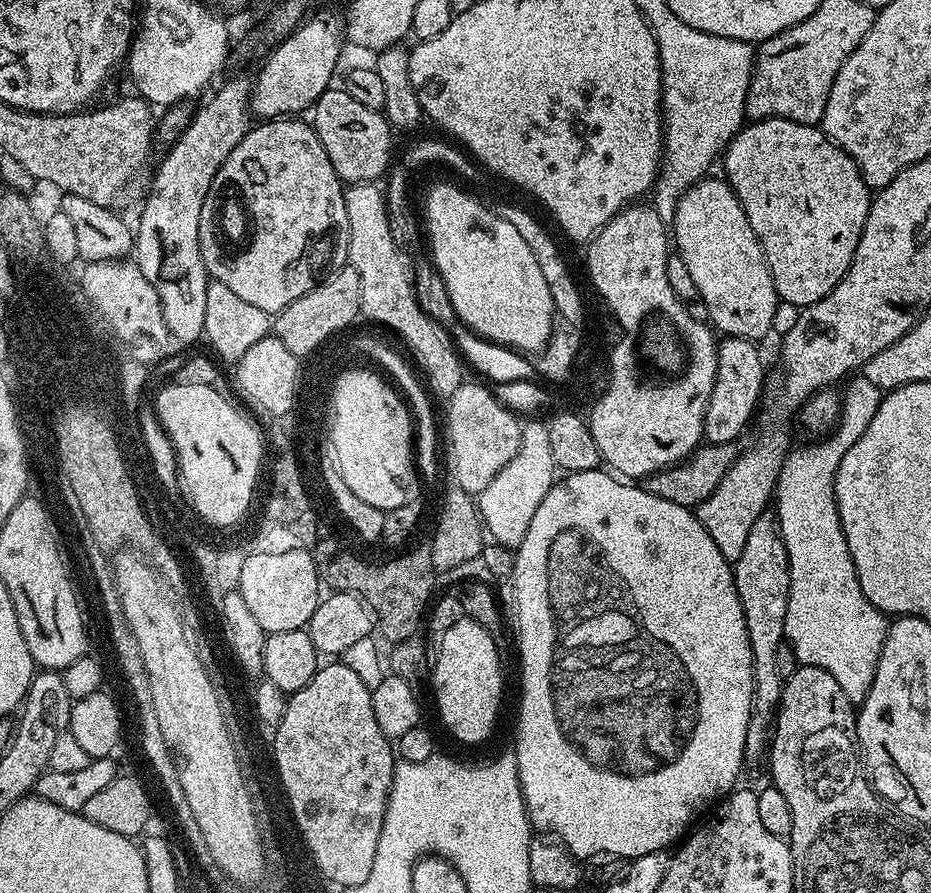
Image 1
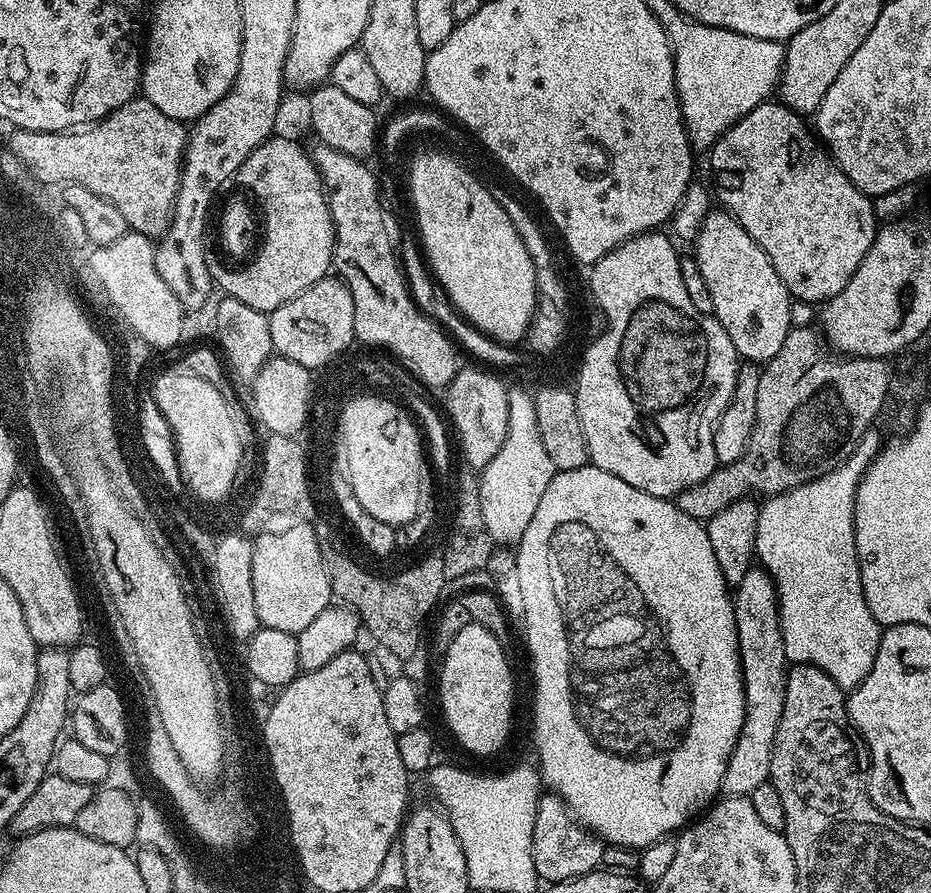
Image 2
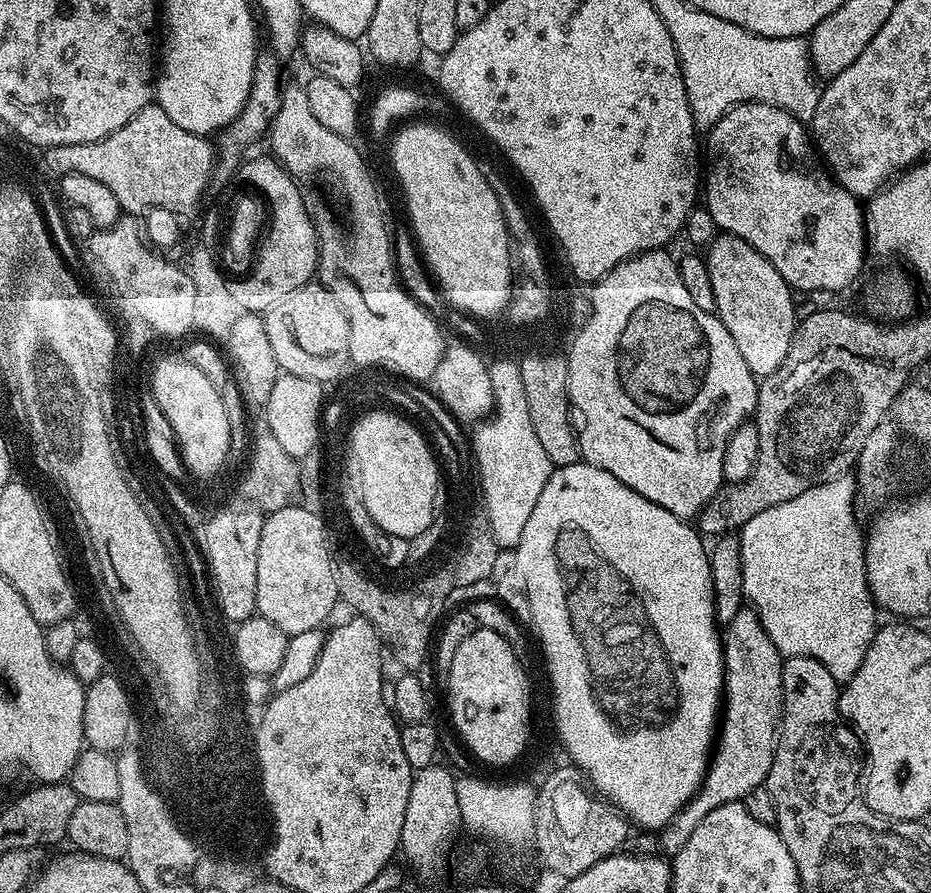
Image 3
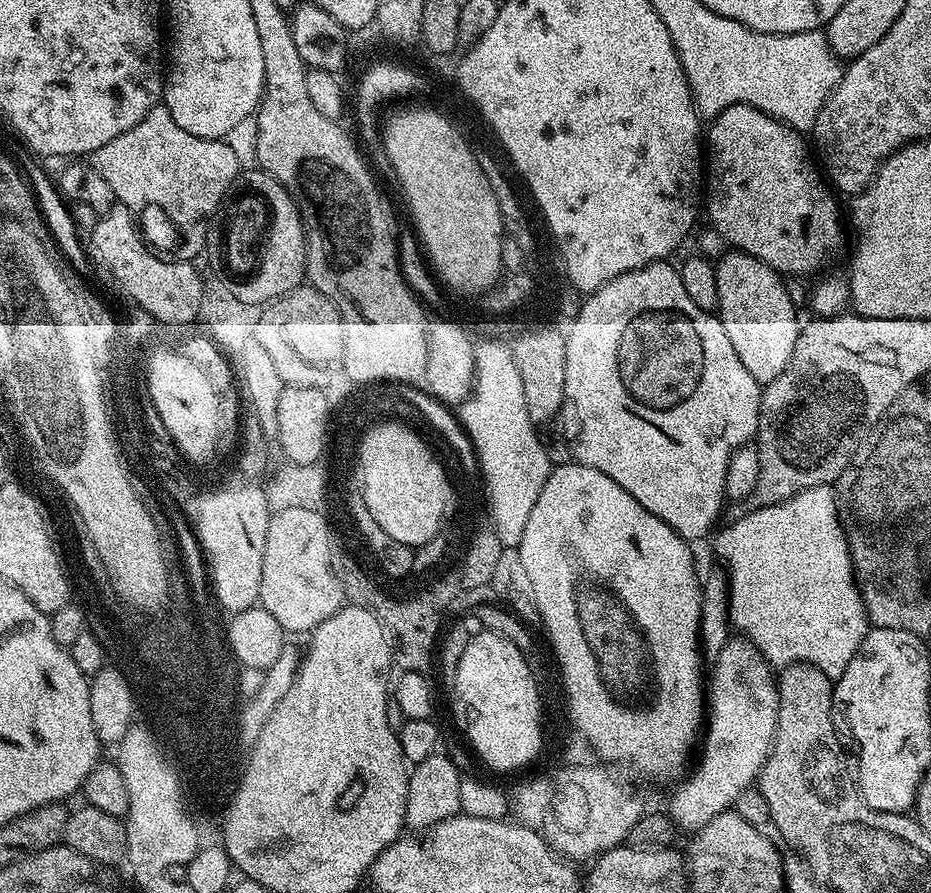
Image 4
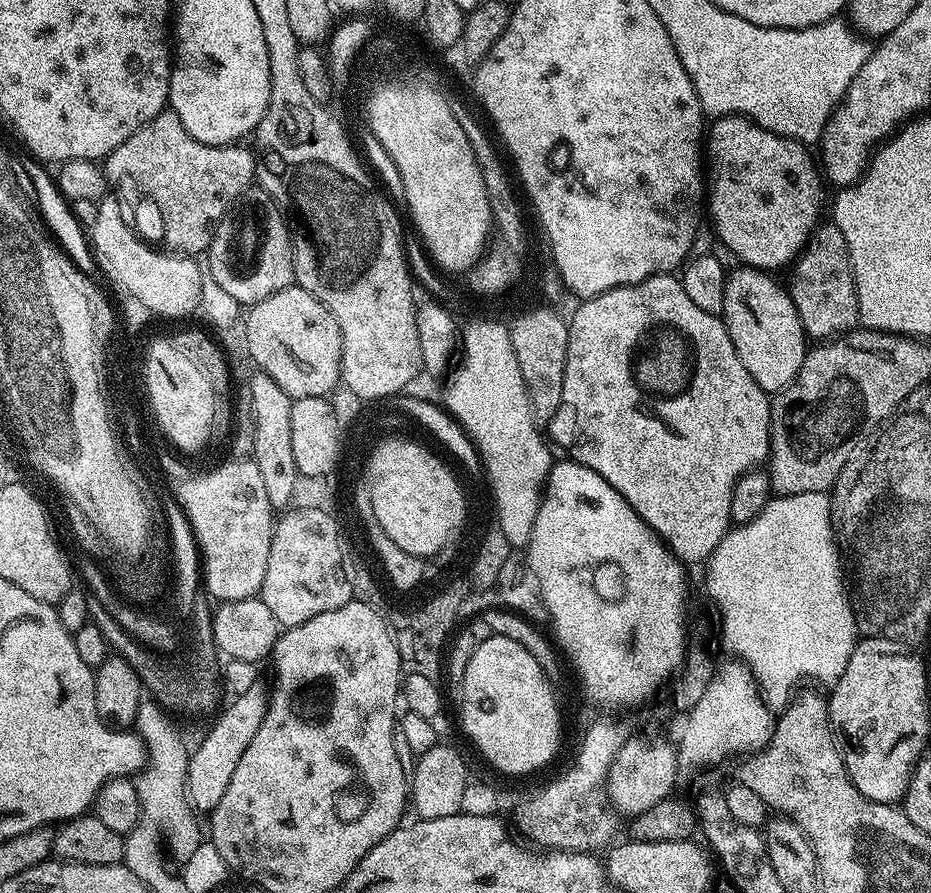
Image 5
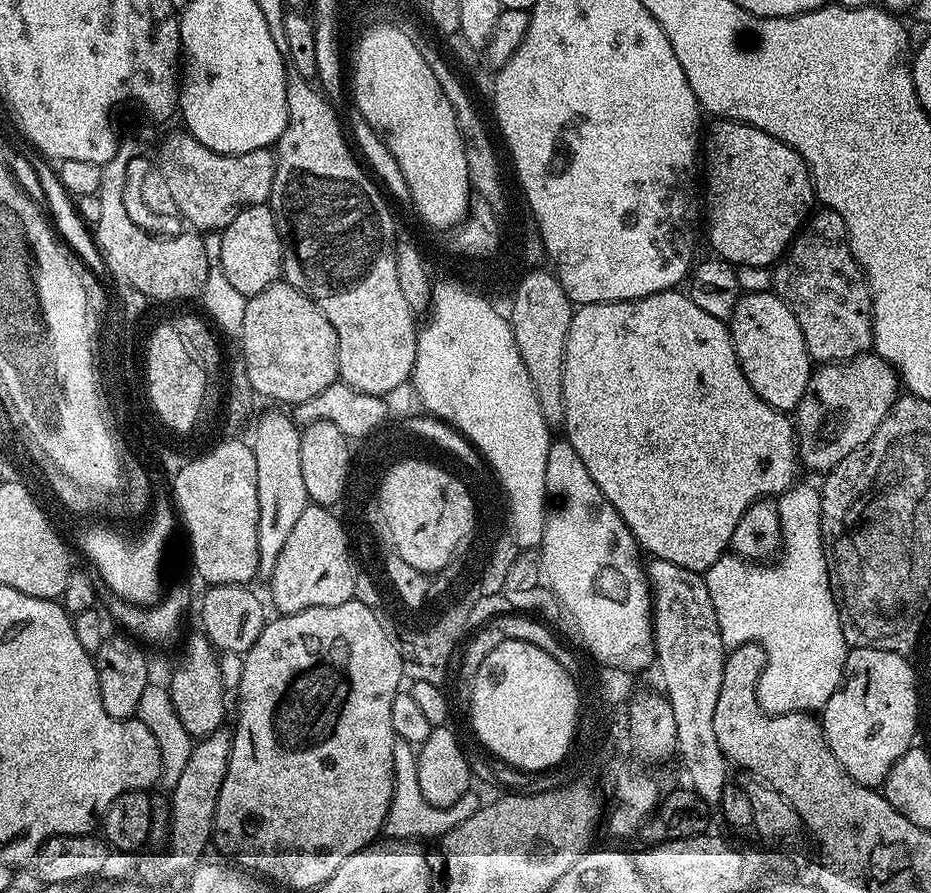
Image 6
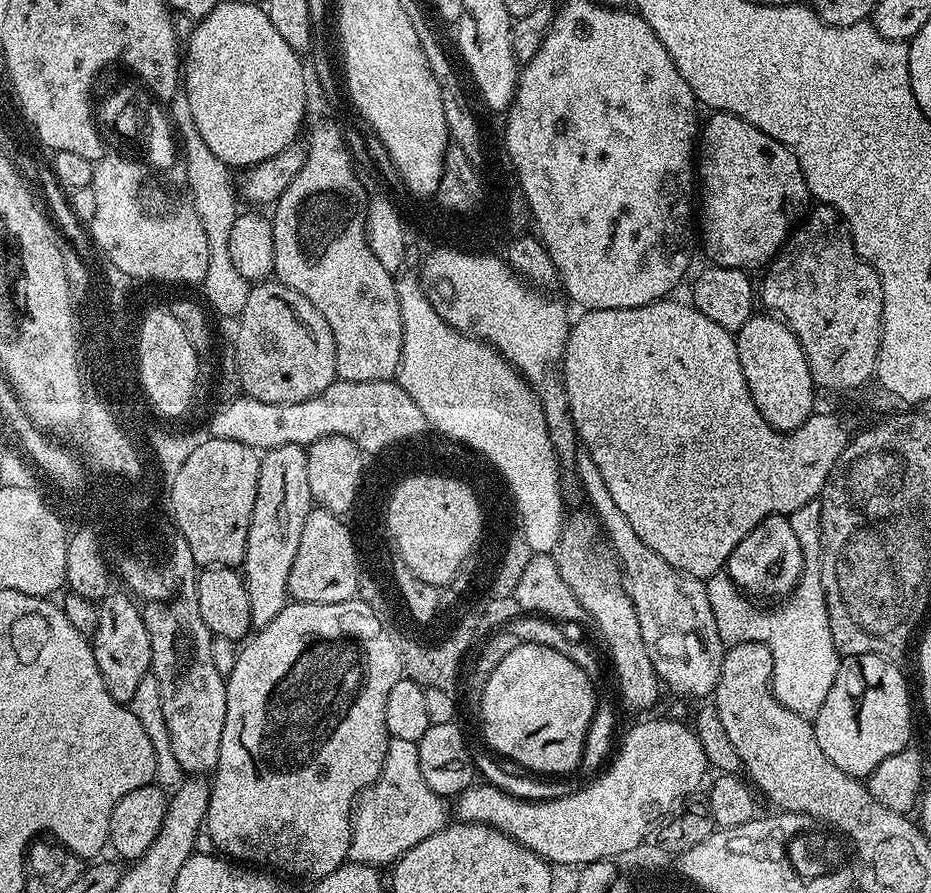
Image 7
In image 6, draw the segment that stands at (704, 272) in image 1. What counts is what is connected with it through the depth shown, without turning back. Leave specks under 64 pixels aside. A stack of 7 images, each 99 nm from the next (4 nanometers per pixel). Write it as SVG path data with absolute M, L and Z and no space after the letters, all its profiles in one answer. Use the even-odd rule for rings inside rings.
M745 291L741 295L730 321L732 345L740 359L742 374L746 374L746 382L750 382L754 394L776 411L788 414L798 406L802 394L806 394L814 364L806 350L798 318L794 318L775 291L767 291Z

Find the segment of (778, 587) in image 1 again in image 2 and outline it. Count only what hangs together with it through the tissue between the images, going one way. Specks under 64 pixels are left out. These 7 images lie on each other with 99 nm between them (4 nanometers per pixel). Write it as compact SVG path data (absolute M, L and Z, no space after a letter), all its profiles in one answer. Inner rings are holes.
M759 566L750 567L734 588L732 609L738 630L740 673L744 675L744 721L726 766L723 791L729 796L751 797L758 786L770 780L770 758L784 709L786 665L789 663L780 629L780 599L776 597L772 575Z

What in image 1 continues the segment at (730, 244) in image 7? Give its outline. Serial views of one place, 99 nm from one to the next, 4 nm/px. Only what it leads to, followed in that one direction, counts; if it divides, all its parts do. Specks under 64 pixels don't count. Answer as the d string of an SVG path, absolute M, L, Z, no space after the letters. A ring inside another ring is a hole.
M758 120L737 132L724 149L723 160L723 175L742 202L746 218L750 218L750 226L760 239L777 297L799 309L826 298L848 273L872 205L868 183L862 178L856 159L828 139L819 127L789 120Z

